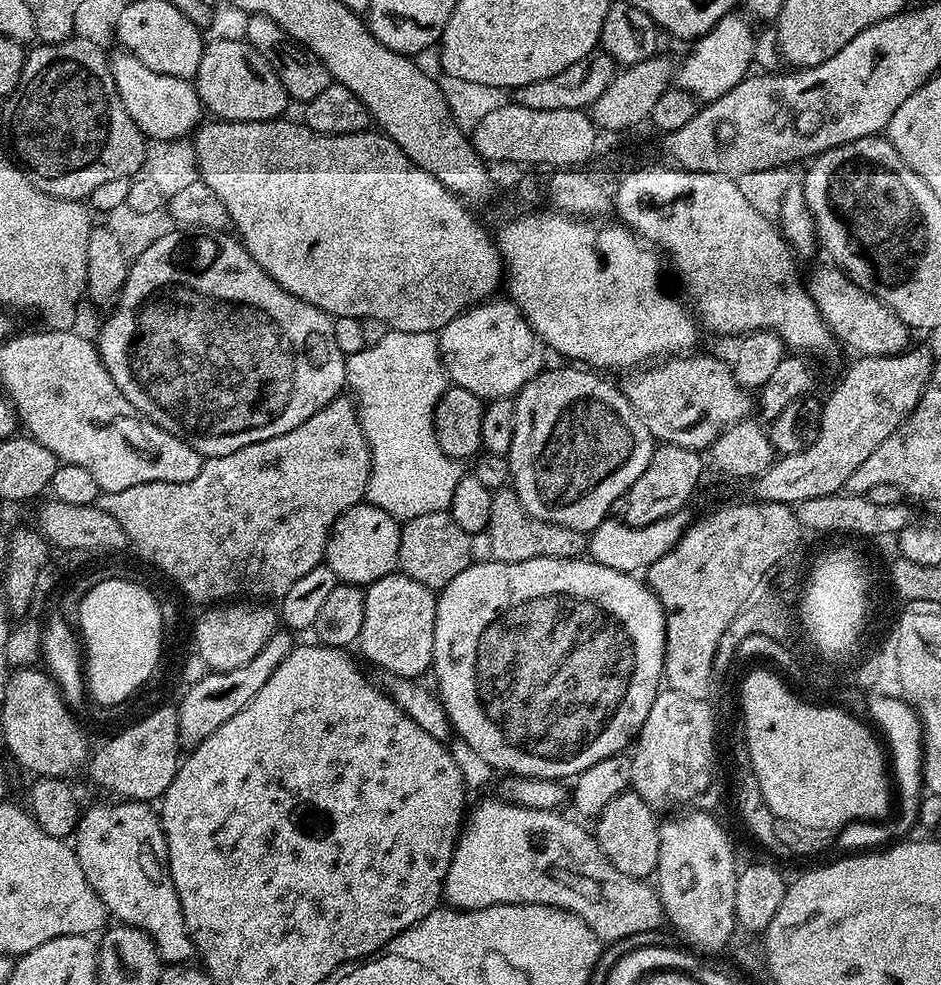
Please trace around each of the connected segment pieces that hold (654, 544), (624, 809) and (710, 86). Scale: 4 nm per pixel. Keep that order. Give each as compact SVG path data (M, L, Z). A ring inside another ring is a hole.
M684 510L674 512L650 526L626 526L615 518L603 520L588 536L587 555L595 564L610 566L610 570L629 574L643 573L684 537L684 529L690 523L686 513Z
M631 790L618 794L595 817L594 835L602 854L622 874L637 878L648 878L658 866L658 842L660 841L660 824L654 813L653 805Z
M736 15L723 16L714 28L691 45L692 53L675 69L675 87L692 93L697 101L717 100L722 98L722 94L730 94L730 90L734 90L734 86L738 86L738 82L749 75L751 68L748 67L753 67L756 36L747 18Z

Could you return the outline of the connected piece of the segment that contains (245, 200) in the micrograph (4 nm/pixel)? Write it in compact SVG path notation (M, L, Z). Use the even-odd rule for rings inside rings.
M279 118L266 121L246 121L236 123L213 119L212 124L201 123L194 133L194 145L196 150L199 179L204 181L214 194L222 200L222 206L226 206L228 218L235 235L238 237L244 249L290 294L310 302L315 308L320 308L329 316L353 316L360 321L366 318L378 318L378 322L386 322L389 330L394 332L434 332L446 327L458 314L489 298L497 295L496 287L501 287L505 279L504 259L500 257L500 249L496 247L496 241L488 232L472 217L472 212L467 203L455 196L450 189L442 186L434 174L422 170L408 157L401 148L394 143L389 136L379 130L365 130L354 134L342 134L341 136L319 136L317 132L311 132L303 123L295 124L287 118Z

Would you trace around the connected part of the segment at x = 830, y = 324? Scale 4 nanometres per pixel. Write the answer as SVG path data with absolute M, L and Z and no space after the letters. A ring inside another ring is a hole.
M835 266L820 268L812 277L807 277L806 287L814 306L818 306L818 314L826 322L826 326L832 331L841 345L845 344L850 351L856 352L857 357L862 356L893 356L905 351L909 347L908 335L910 329L902 322L874 294L862 290Z

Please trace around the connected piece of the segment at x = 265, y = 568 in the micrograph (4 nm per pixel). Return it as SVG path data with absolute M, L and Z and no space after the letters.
M341 394L318 410L302 426L294 426L286 434L278 434L278 438L266 438L262 442L254 442L250 446L242 446L242 450L234 450L234 454L207 457L200 465L200 473L190 482L146 482L138 486L130 486L130 490L105 492L98 501L98 507L106 510L114 518L118 518L118 526L126 530L128 543L144 560L149 560L160 572L165 572L170 579L192 600L208 600L204 602L224 602L229 598L279 598L302 578L302 574L310 574L314 566L324 560L324 551L328 545L328 536L332 532L334 522L346 510L365 499L368 491L368 479L372 473L372 455L356 413L355 403L347 395Z

